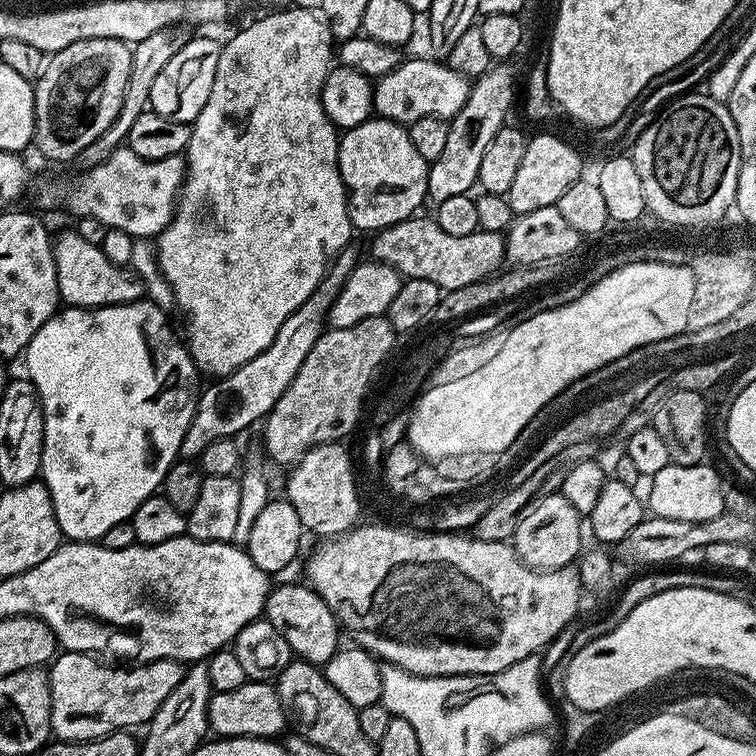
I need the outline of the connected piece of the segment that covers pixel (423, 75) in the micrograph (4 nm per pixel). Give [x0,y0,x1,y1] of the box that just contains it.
[372,58,470,126]

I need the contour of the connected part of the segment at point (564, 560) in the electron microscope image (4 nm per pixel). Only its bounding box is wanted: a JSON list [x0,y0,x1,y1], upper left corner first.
[514,494,582,572]

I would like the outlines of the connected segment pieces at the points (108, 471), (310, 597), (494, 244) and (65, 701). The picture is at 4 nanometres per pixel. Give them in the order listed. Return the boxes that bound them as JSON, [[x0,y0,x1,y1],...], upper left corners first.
[[22,298,201,542],[266,583,342,666],[371,214,505,290],[47,651,185,742]]

